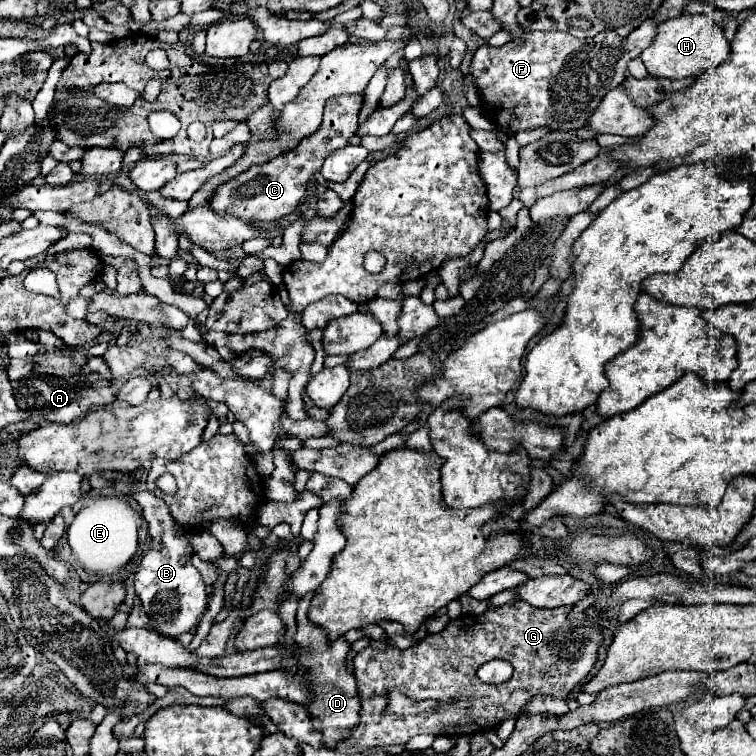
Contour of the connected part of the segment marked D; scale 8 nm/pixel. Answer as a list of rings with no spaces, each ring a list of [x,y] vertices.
[[[312,590],[312,592],[304,594],[300,598],[300,602],[298,602],[296,644],[300,648],[308,650],[300,658],[300,666],[304,666],[308,670],[310,690],[316,694],[316,702],[312,702],[308,706],[308,712],[312,716],[312,720],[314,720],[316,730],[320,730],[324,734],[324,746],[334,748],[336,742],[346,738],[348,730],[358,724],[360,698],[358,698],[354,674],[348,672],[348,668],[346,668],[346,654],[350,650],[350,644],[346,642],[346,638],[336,638],[336,642],[328,644],[328,634],[324,634],[324,630],[320,630],[320,626],[310,622],[310,618],[308,618],[308,606],[310,606],[314,596],[316,596],[316,592]]]

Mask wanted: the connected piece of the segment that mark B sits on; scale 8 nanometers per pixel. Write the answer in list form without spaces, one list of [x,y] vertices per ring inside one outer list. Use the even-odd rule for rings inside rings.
[[[132,480],[132,498],[140,504],[142,516],[148,522],[148,534],[152,538],[152,548],[144,554],[138,572],[134,574],[134,590],[142,600],[142,606],[150,618],[148,628],[158,632],[160,636],[176,638],[184,632],[190,632],[198,618],[206,610],[206,586],[200,572],[190,564],[192,546],[190,532],[184,532],[172,516],[162,498],[158,498],[152,490],[146,488],[144,480]]]

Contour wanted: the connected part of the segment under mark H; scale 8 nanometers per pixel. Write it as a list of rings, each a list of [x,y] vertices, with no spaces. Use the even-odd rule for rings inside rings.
[[[682,14],[658,26],[656,40],[642,50],[640,58],[644,60],[648,74],[654,78],[686,78],[700,76],[704,70],[720,66],[728,54],[730,48],[724,32],[708,14]]]

